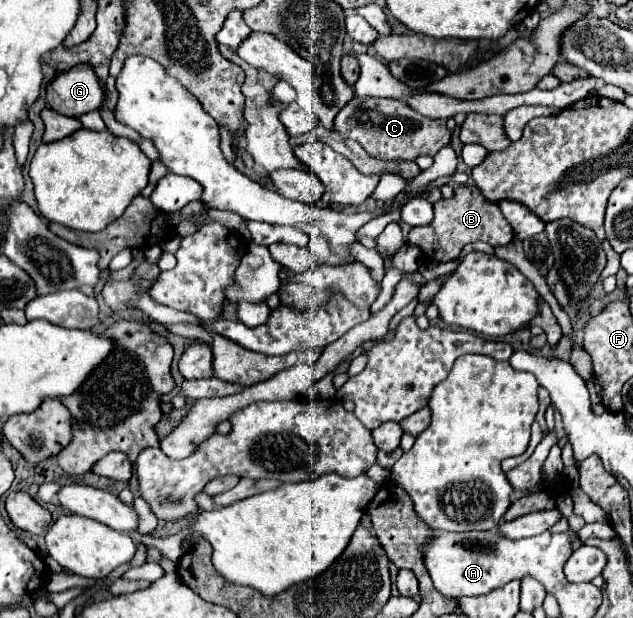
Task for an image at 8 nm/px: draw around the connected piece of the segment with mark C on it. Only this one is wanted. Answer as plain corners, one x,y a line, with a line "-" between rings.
353,98
335,118
335,132
357,140
367,154
379,160
415,160
421,154
435,156
449,140
447,120
423,118
411,106
393,98

